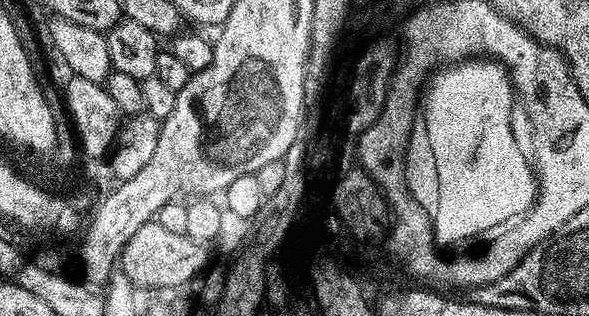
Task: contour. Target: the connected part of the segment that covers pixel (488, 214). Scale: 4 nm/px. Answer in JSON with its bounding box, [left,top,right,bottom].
[421,56,537,247]

